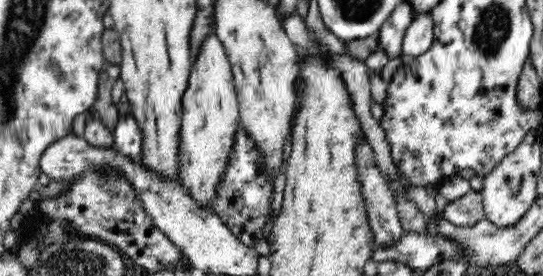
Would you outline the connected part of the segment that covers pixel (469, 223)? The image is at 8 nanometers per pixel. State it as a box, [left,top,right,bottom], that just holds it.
[441,189,487,227]

